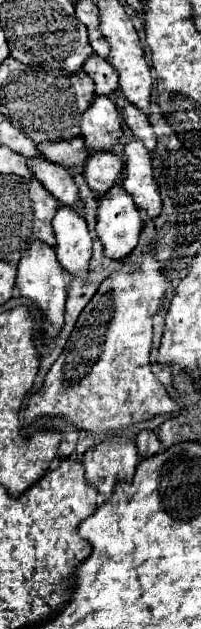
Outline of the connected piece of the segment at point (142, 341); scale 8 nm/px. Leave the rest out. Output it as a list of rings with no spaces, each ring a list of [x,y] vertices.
[[[149,249],[141,255],[137,271],[123,273],[117,269],[99,285],[95,297],[81,311],[63,353],[45,375],[41,389],[29,397],[25,423],[45,415],[67,415],[77,429],[103,433],[159,413],[179,411],[177,401],[155,379],[149,361],[151,317],[161,307],[161,299],[169,287],[169,279],[153,253]]]

